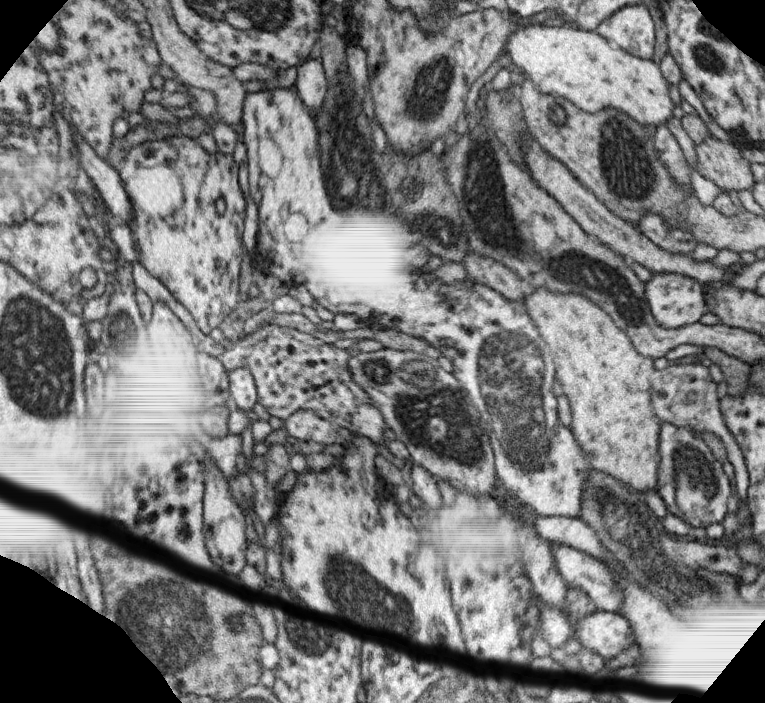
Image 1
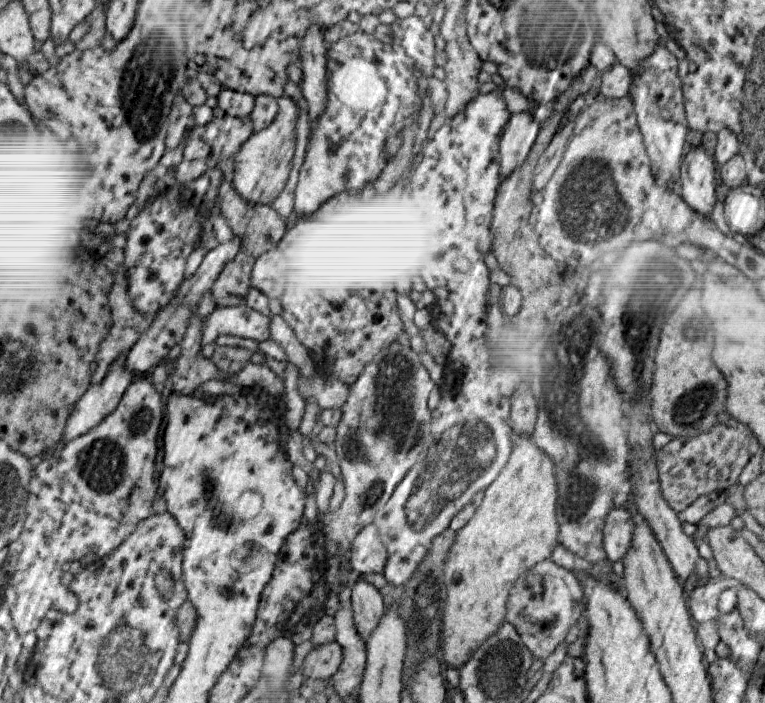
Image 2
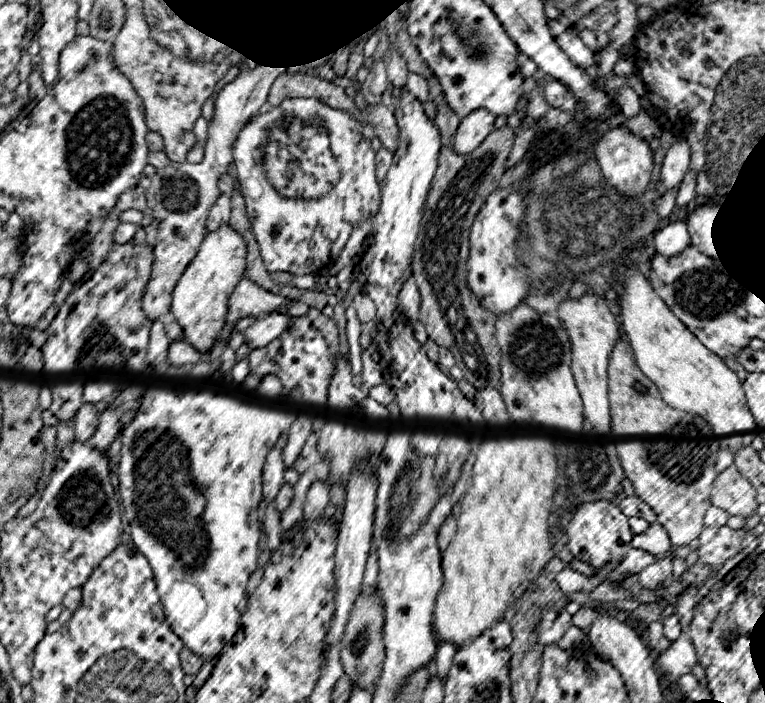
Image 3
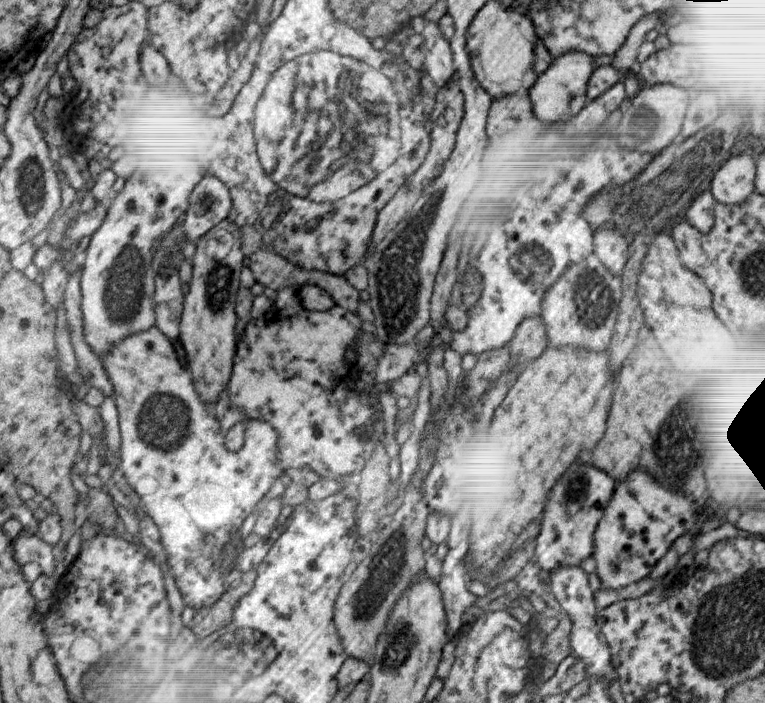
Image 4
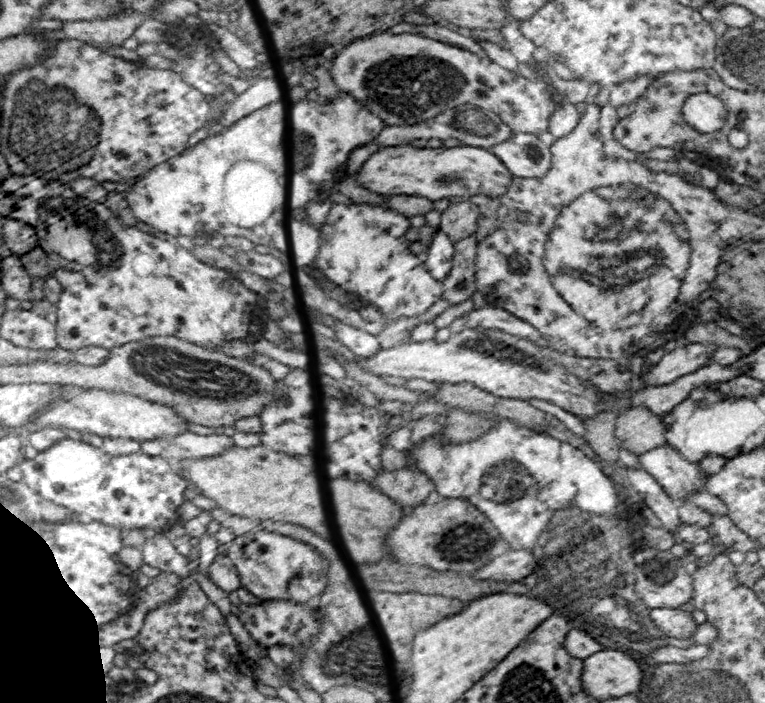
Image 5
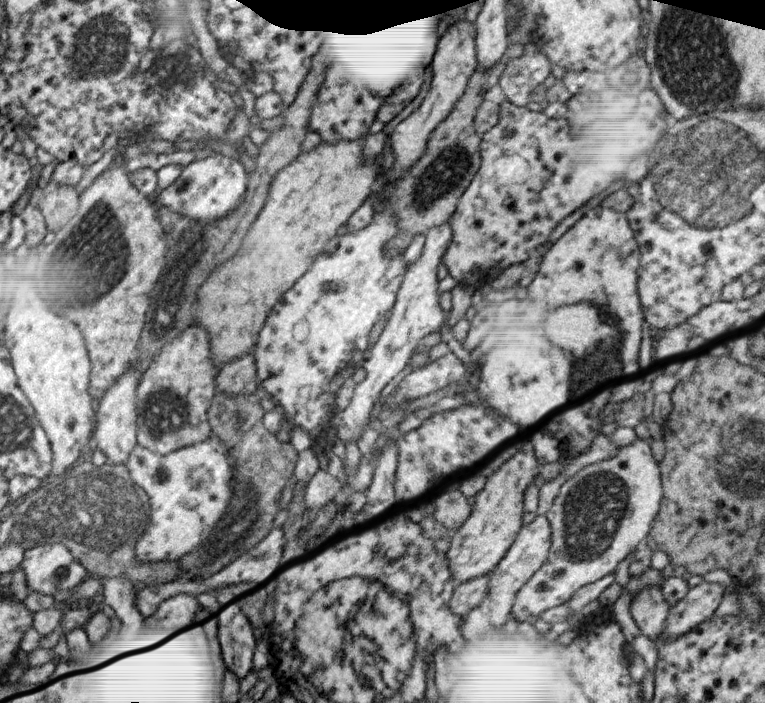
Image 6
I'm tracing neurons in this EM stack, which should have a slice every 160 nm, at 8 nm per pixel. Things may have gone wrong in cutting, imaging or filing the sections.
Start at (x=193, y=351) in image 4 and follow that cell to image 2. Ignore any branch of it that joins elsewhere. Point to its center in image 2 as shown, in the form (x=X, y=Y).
(x=264, y=166)

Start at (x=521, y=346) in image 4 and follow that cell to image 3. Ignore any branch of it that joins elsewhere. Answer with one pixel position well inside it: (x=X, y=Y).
(x=490, y=404)

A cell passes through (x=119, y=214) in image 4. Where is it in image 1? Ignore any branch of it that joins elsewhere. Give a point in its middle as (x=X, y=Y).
(x=157, y=482)

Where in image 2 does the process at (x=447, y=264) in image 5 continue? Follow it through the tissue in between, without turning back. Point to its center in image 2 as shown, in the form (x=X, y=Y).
(x=271, y=272)

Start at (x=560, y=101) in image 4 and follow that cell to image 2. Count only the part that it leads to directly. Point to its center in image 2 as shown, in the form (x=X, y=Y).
(x=521, y=132)

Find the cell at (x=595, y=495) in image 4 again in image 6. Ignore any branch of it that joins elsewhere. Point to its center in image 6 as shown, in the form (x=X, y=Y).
(x=213, y=187)

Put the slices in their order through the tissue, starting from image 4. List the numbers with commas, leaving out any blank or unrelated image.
4, 5, 6, 3, 1, 2

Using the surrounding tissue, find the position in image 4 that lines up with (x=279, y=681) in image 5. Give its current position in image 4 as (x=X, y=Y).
(x=693, y=546)

